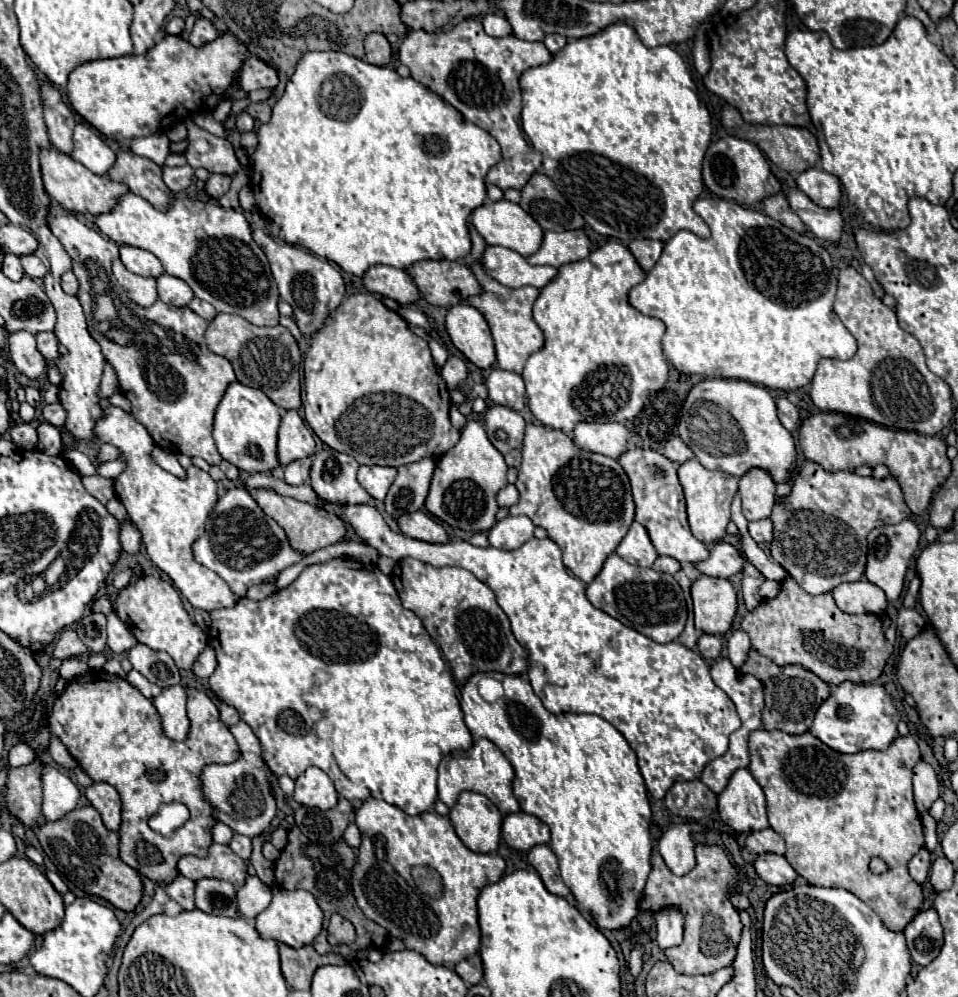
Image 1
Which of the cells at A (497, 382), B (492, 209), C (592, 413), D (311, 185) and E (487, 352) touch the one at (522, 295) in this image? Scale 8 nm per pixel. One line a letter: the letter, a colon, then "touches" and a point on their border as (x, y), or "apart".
A: touches (507, 370)
B: touches (478, 232)
C: touches (540, 330)
D: touches (470, 240)
E: touches (489, 329)

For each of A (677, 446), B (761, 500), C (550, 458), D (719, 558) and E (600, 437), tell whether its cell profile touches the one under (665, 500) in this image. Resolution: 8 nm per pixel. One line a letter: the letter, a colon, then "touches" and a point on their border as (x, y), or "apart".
A: touches (668, 458)
B: apart
C: touches (630, 486)
D: touches (707, 556)
E: touches (623, 452)

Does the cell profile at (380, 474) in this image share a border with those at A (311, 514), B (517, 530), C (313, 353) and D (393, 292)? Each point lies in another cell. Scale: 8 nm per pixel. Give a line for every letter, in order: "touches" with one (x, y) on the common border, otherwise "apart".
A: apart
B: apart
C: touches (378, 465)
D: apart

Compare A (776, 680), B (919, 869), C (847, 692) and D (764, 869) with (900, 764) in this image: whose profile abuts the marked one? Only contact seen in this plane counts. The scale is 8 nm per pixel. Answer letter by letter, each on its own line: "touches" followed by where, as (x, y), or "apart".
A: touches (784, 731)
B: touches (908, 868)
C: touches (853, 752)
D: touches (790, 864)

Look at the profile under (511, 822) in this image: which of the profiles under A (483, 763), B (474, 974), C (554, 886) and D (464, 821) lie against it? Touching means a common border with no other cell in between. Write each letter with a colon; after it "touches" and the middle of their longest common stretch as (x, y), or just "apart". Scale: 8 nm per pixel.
A: touches (511, 812)
B: apart
C: touches (536, 845)
D: touches (501, 827)

